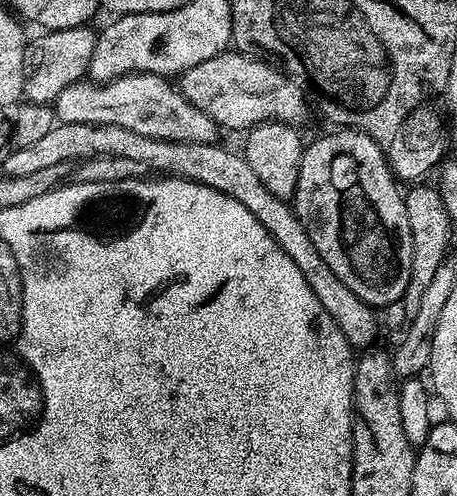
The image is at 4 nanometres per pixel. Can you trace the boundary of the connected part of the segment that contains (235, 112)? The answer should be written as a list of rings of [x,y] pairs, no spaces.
[[[227,50],[221,52],[219,56],[208,58],[208,62],[200,62],[200,66],[192,66],[186,72],[181,73],[180,91],[196,110],[200,110],[212,118],[219,129],[242,128],[249,130],[255,124],[268,124],[277,122],[291,126],[301,125],[301,120],[306,116],[306,100],[302,97],[302,92],[285,76],[282,72],[277,72],[273,63],[262,58],[244,56],[237,50]]]

